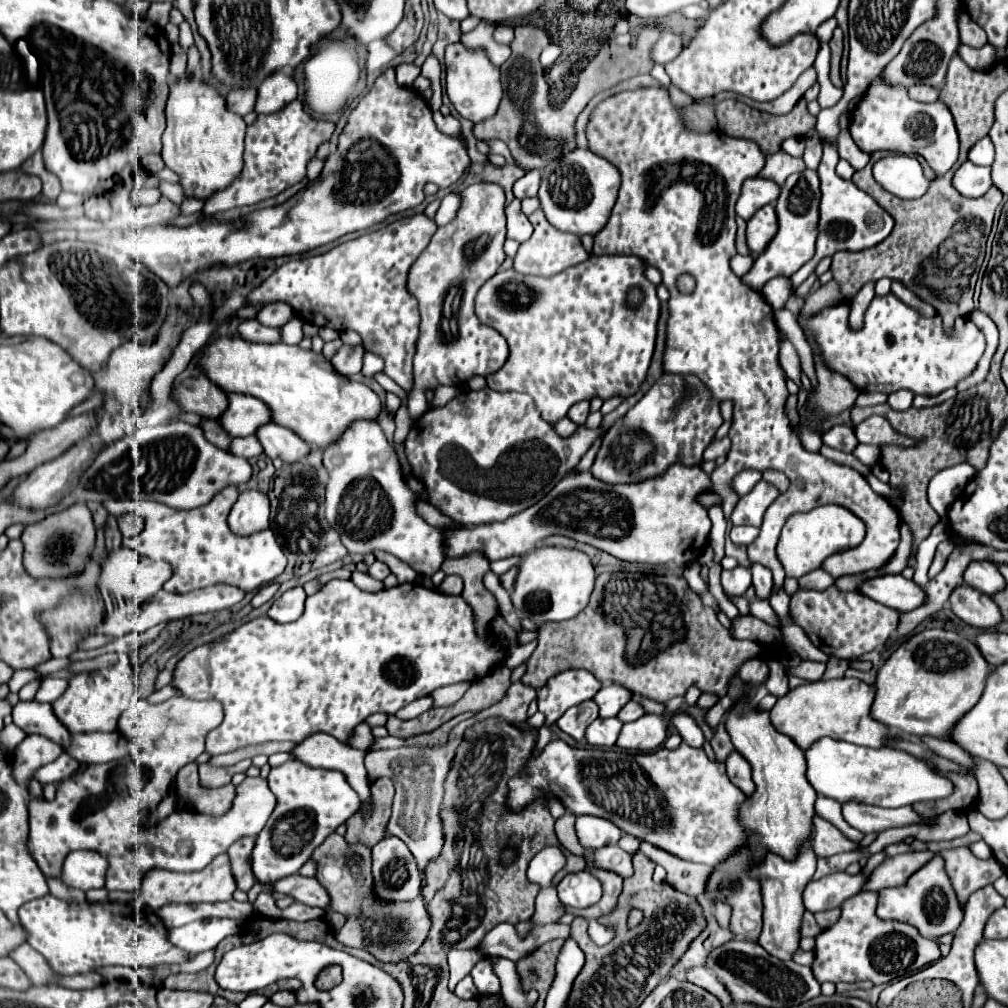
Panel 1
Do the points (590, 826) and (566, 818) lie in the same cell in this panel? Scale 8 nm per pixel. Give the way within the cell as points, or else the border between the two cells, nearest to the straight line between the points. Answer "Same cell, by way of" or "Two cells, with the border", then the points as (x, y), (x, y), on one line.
Two cells, with the border (578, 816), (575, 823), (575, 829), (577, 832), (577, 837), (579, 838), (579, 843), (581, 843), (581, 845), (586, 850)

